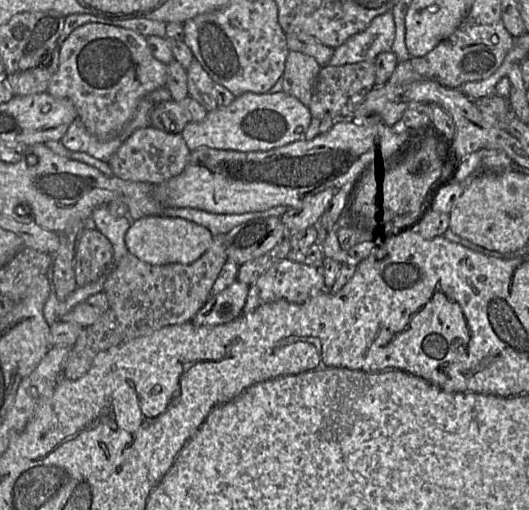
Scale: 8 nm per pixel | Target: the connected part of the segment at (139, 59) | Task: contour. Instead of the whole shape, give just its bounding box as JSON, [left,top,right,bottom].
[46,23,166,140]

